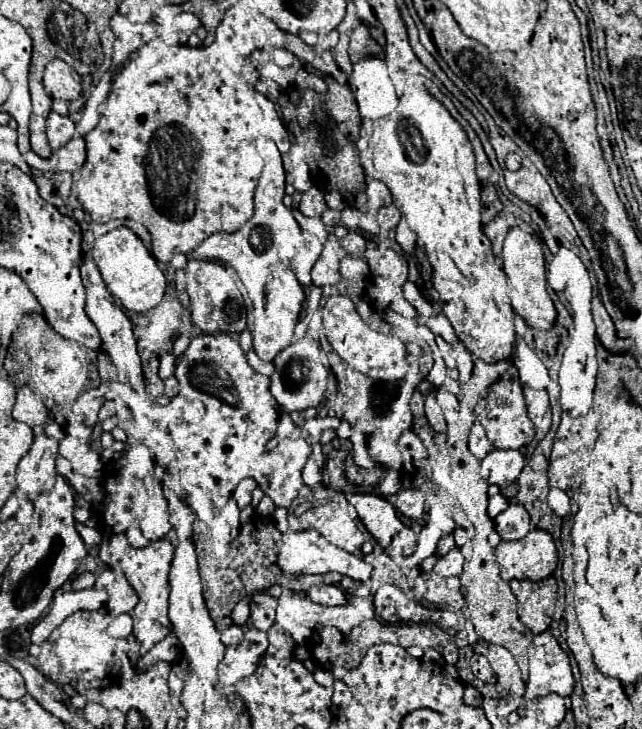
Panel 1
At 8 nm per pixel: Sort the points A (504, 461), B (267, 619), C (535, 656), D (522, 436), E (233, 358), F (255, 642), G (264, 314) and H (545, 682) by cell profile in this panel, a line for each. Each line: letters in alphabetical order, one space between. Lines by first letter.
A
B
C H
D
E
F
G

